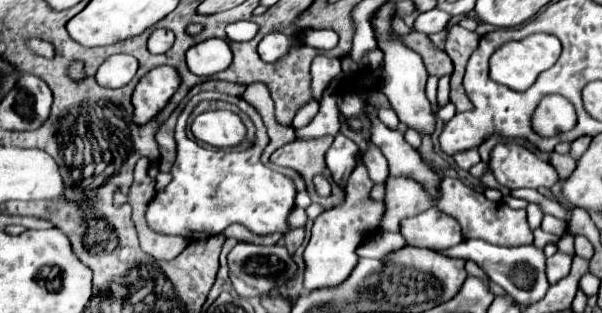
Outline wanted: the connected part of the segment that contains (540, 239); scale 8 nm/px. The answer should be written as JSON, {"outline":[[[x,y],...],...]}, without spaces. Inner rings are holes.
{"outline":[[[536,229],[536,231],[534,231],[534,245],[536,245],[536,247],[542,247],[542,249],[544,249],[548,243],[558,243],[558,239],[560,239],[560,237],[550,235],[550,233],[544,233],[542,229]]]}

